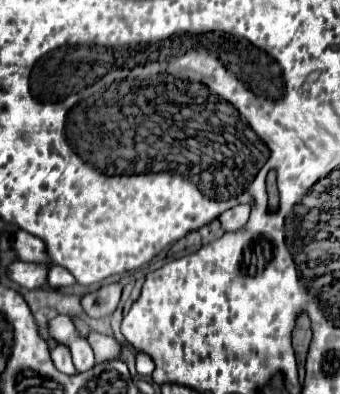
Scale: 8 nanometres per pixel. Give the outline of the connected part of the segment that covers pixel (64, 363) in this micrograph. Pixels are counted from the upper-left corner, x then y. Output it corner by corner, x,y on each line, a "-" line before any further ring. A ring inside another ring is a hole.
61,348
51,350
51,358
53,358
53,362
55,362
55,366
57,366
59,372
63,372
63,374
75,374
75,368
73,368
71,358
63,358
63,356
61,356

